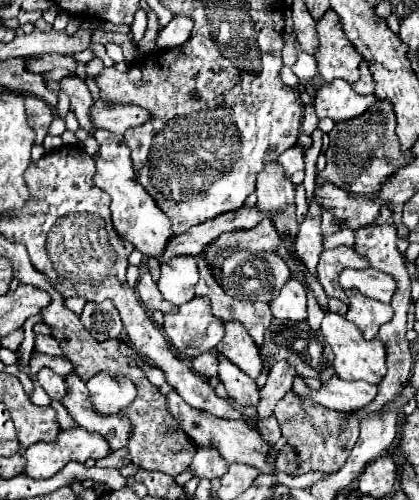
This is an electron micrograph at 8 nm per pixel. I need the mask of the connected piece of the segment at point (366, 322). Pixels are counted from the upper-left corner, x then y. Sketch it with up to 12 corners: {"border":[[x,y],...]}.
{"border":[[359,291],[347,295],[345,317],[373,339],[393,317],[393,307]]}

